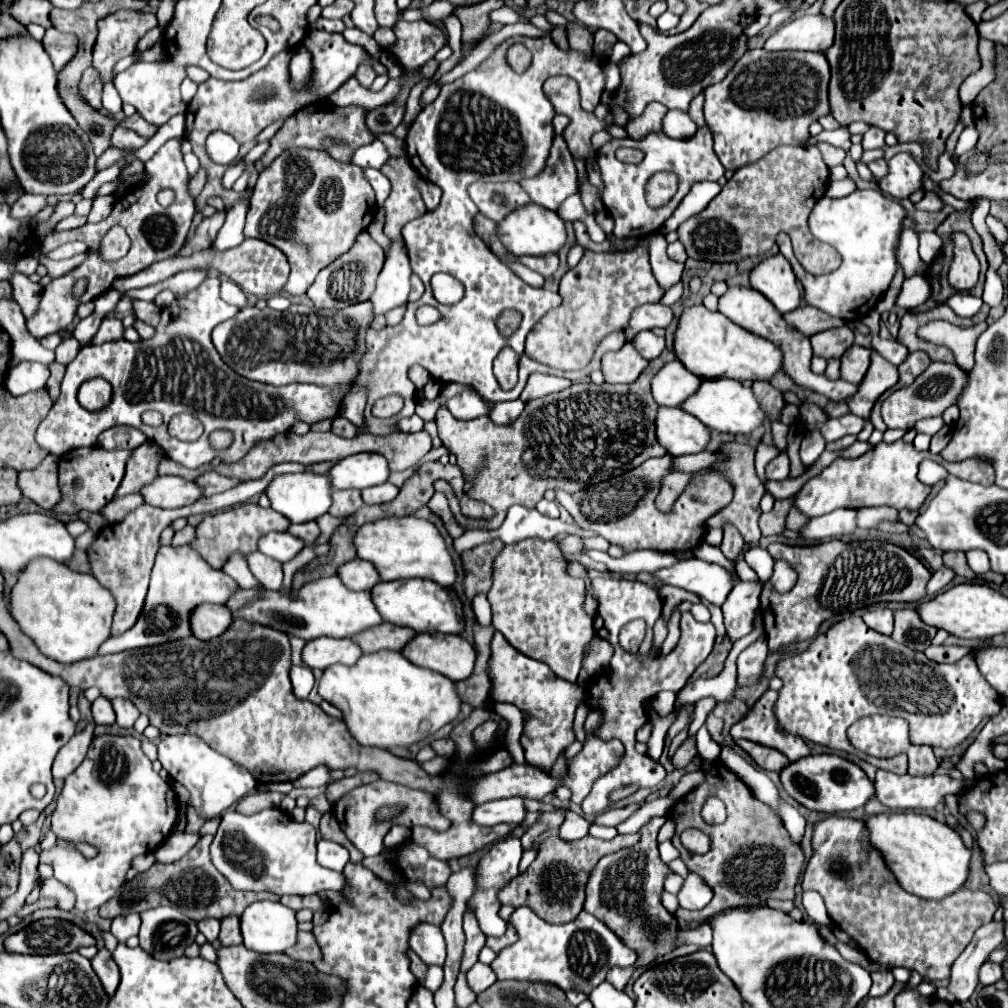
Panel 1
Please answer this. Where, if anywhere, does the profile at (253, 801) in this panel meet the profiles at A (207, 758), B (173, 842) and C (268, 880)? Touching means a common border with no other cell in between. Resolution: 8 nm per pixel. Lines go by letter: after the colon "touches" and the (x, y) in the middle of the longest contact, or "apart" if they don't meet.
A: touches (243, 797)
B: apart
C: touches (256, 812)

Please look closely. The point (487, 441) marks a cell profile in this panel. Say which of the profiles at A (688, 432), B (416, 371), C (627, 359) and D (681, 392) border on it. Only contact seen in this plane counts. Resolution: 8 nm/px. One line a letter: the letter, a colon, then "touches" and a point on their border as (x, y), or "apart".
A: touches (655, 432)
B: apart
C: touches (629, 382)
D: touches (652, 378)

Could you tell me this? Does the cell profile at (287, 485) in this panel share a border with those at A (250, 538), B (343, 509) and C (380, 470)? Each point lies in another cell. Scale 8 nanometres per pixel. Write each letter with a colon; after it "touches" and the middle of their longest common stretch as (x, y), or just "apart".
A: touches (281, 513)
B: touches (331, 500)
C: touches (330, 482)

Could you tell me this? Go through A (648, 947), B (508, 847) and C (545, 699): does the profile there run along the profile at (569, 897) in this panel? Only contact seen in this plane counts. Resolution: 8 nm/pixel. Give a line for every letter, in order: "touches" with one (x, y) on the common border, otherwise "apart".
A: touches (598, 860)
B: touches (504, 886)
C: apart

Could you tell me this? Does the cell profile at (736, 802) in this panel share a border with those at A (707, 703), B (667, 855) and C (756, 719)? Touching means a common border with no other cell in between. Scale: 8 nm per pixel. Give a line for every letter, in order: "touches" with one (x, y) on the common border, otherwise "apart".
A: apart
B: touches (676, 848)
C: apart

